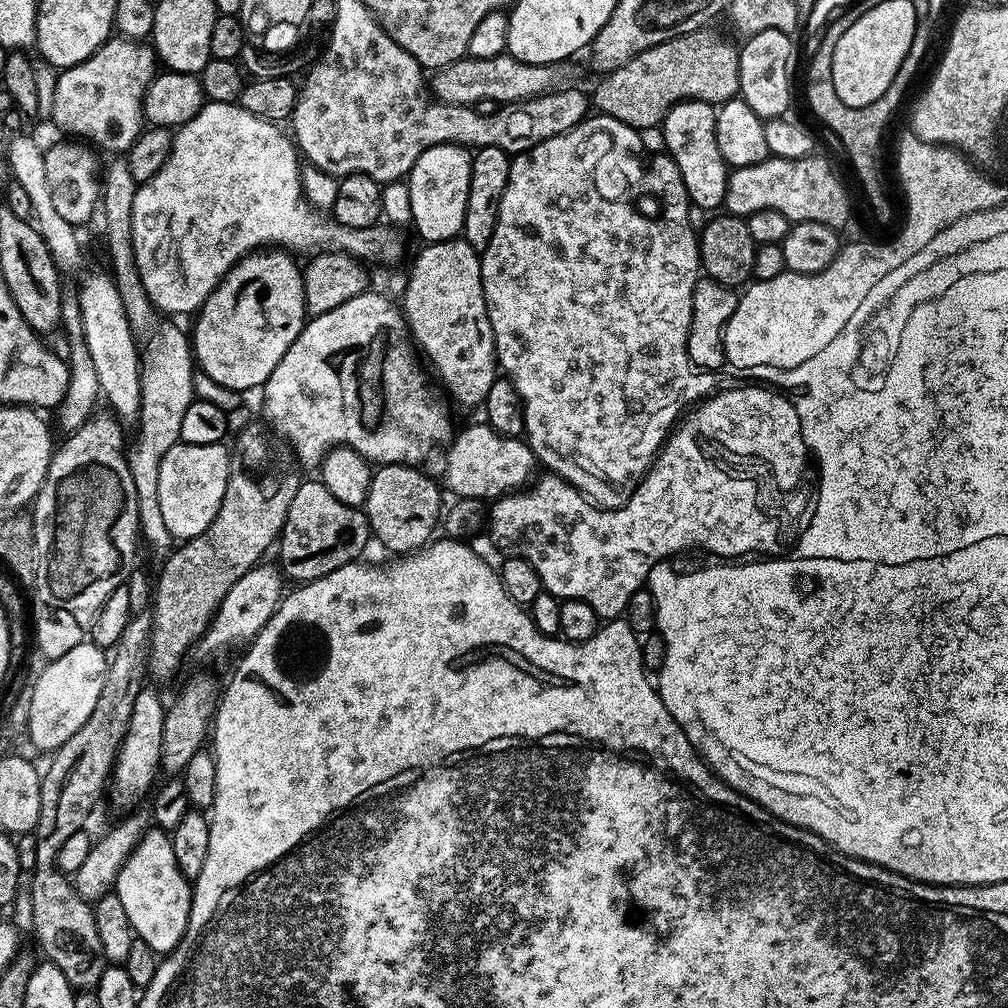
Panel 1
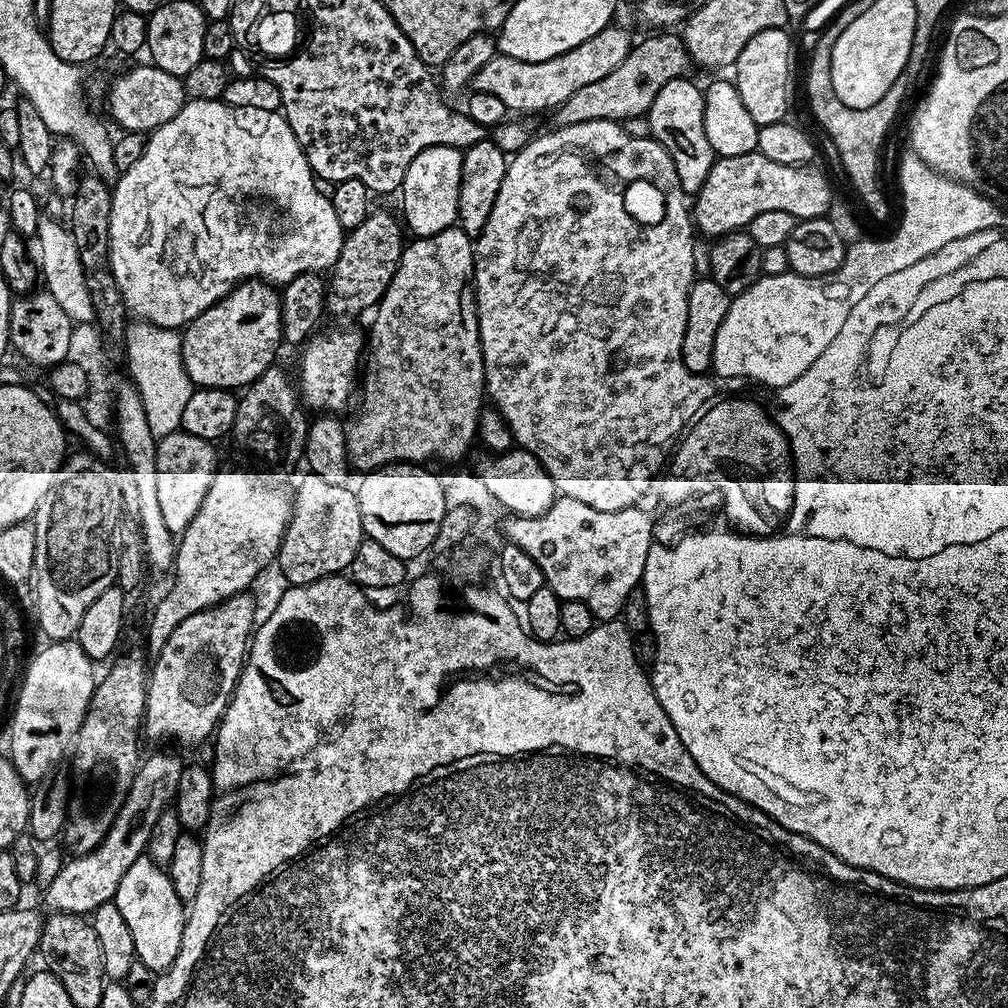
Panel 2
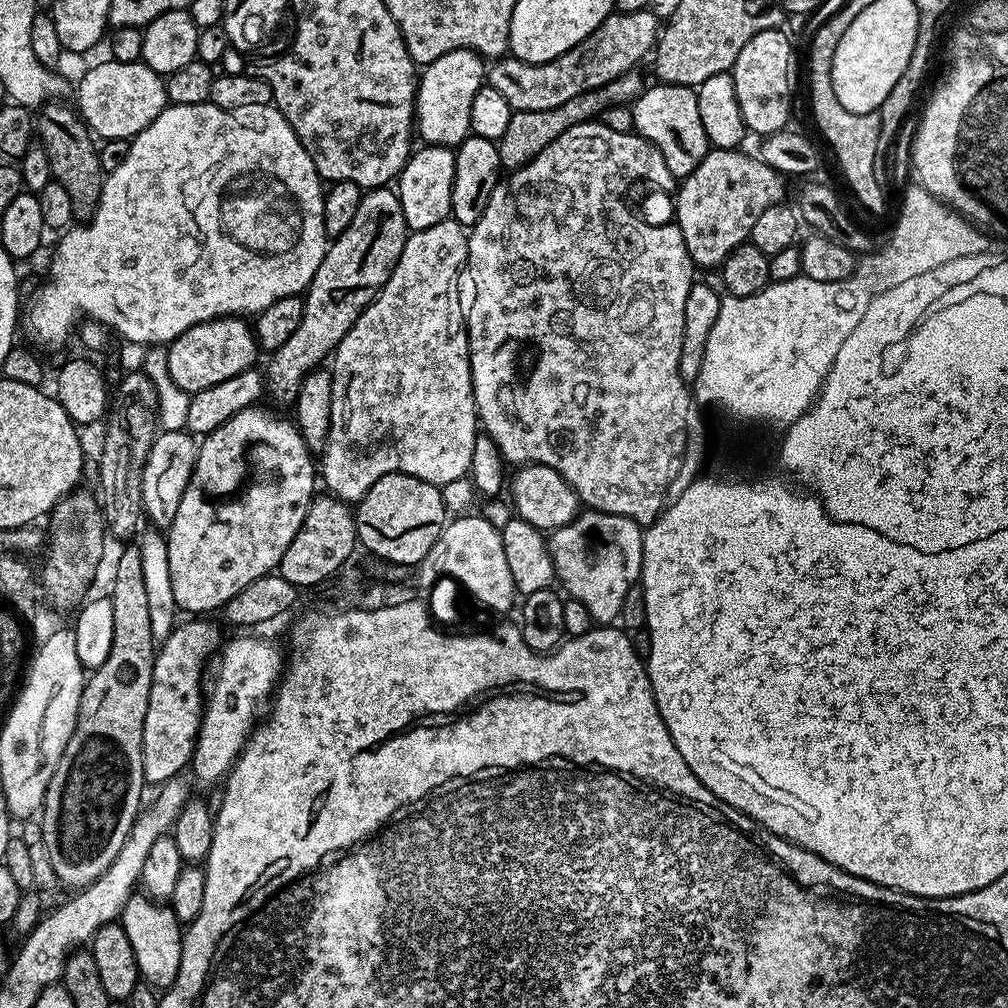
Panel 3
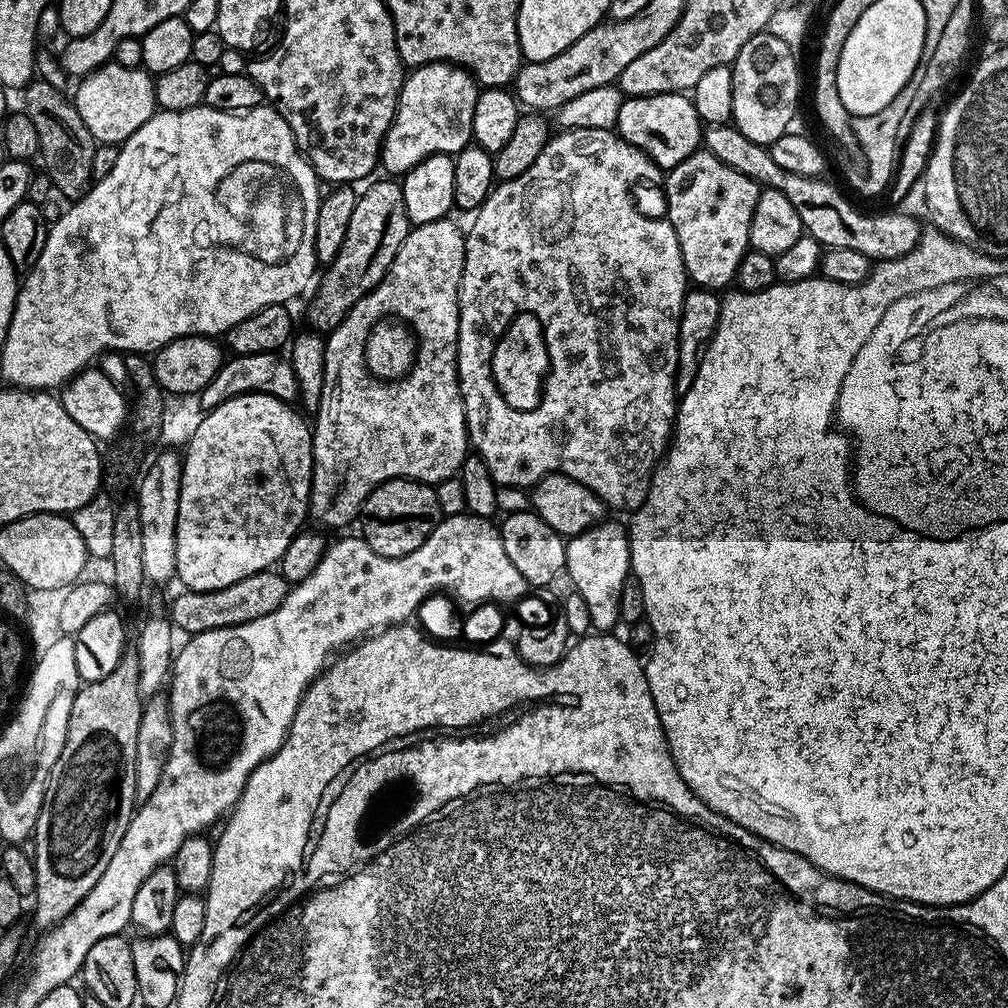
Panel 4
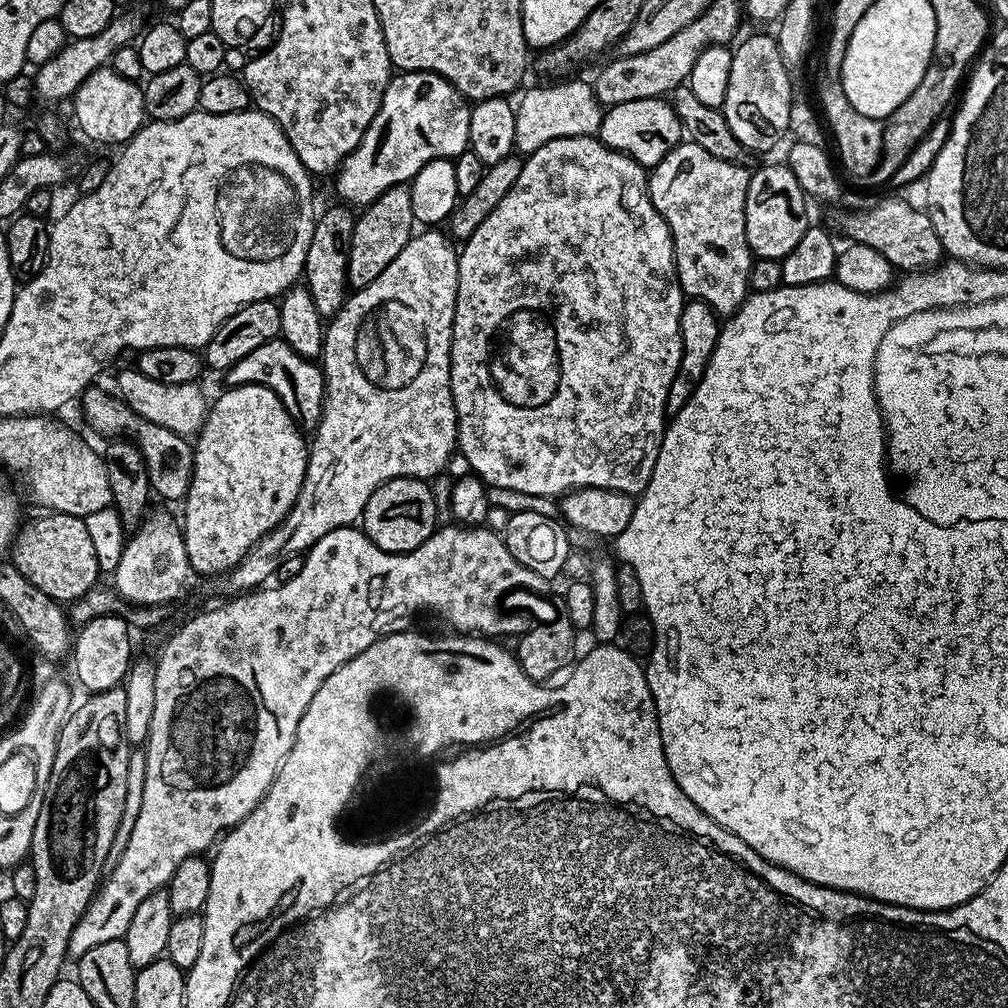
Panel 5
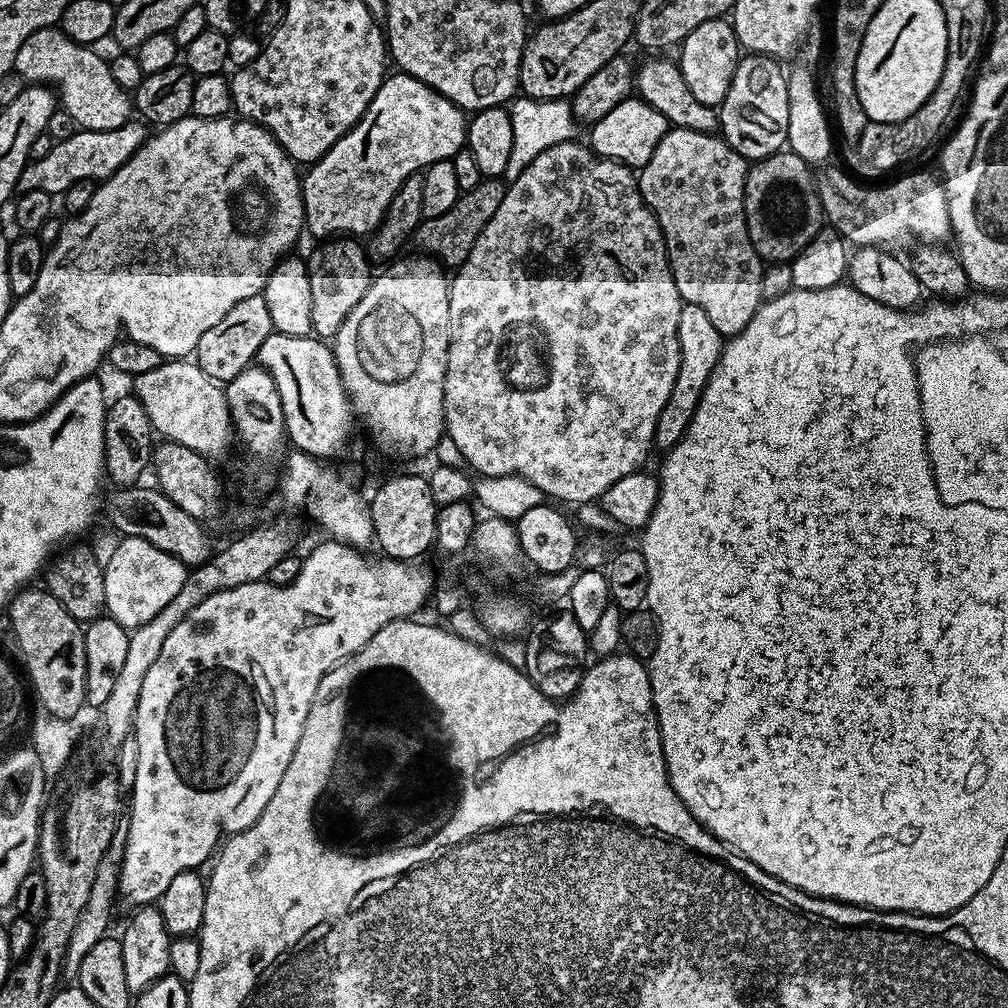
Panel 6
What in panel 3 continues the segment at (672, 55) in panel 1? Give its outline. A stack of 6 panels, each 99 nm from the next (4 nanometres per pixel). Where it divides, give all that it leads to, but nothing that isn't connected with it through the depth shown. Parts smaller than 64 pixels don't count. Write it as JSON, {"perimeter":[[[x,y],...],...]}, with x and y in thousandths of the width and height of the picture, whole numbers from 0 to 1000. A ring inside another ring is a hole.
{"perimeter":[[[628,69],[617,73],[603,83],[593,85],[589,89],[581,89],[577,93],[573,93],[573,97],[565,97],[562,101],[558,101],[558,105],[546,105],[546,109],[509,111],[506,121],[492,145],[496,154],[497,168],[519,167],[531,155],[538,153],[538,149],[542,149],[542,145],[546,145],[546,141],[558,137],[558,133],[562,133],[562,129],[565,129],[565,125],[590,120],[596,112],[611,104],[626,104],[641,86],[641,80],[633,72],[634,70]]]}

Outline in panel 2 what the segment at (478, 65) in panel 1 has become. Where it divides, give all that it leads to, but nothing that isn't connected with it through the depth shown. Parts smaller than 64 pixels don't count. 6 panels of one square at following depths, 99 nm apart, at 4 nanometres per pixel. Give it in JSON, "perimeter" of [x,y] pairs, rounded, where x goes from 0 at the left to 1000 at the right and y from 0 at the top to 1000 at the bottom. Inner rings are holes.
{"perimeter":[[[604,26],[593,30],[589,38],[581,38],[569,50],[562,50],[562,54],[554,54],[542,62],[518,62],[514,58],[506,58],[493,54],[470,73],[466,84],[467,90],[478,93],[490,93],[497,101],[502,101],[505,112],[524,113],[520,111],[540,111],[551,109],[565,93],[570,93],[577,85],[585,81],[593,81],[593,77],[601,77],[605,69],[610,69],[621,54],[625,54],[629,37],[619,28]]]}

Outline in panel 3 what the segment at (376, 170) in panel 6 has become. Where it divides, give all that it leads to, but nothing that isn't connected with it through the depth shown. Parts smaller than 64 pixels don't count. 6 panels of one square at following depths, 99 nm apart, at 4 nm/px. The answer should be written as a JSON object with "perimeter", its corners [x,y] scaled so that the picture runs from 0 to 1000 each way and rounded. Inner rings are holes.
{"perimeter":[[[467,48],[446,50],[416,72],[413,84],[411,127],[422,144],[451,145],[467,132],[466,104],[470,93],[482,83],[481,61]]]}

